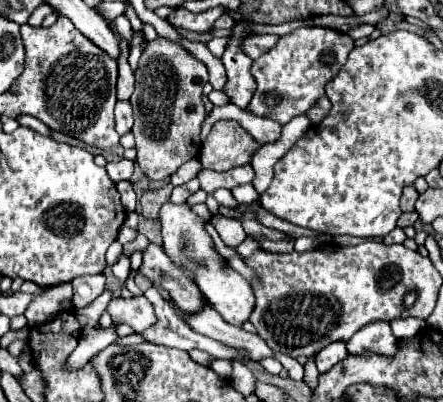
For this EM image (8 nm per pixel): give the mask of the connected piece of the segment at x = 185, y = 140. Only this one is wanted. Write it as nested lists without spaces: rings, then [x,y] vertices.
[[[157,38],[149,42],[139,58],[135,72],[135,92],[131,96],[135,126],[133,136],[137,142],[135,164],[151,180],[165,180],[175,174],[187,160],[195,158],[201,148],[201,124],[207,116],[201,100],[203,86],[207,84],[207,68],[195,60],[185,48]]]

